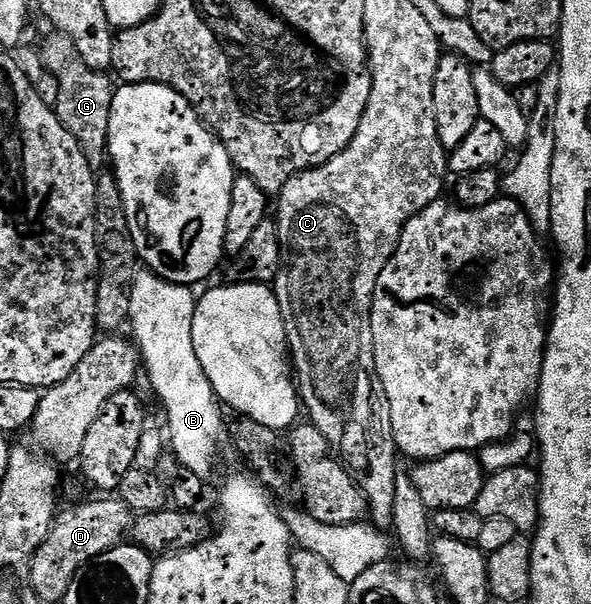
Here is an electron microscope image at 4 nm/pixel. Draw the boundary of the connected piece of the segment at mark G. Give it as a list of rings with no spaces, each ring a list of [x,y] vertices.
[[[58,32],[51,34],[50,38],[39,46],[39,53],[45,73],[55,76],[56,83],[59,84],[59,100],[55,107],[57,119],[63,124],[63,128],[67,128],[67,132],[71,132],[71,136],[75,136],[79,148],[83,148],[83,156],[87,156],[89,167],[95,172],[100,171],[106,165],[109,149],[114,79],[104,70],[91,68],[82,56],[79,56],[78,49],[68,36]]]

